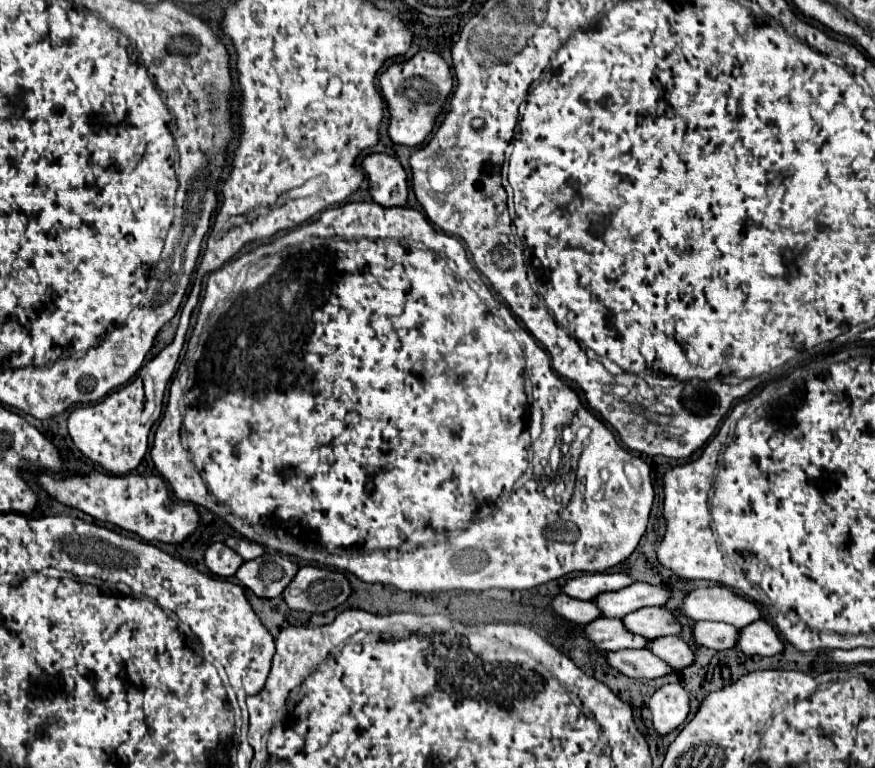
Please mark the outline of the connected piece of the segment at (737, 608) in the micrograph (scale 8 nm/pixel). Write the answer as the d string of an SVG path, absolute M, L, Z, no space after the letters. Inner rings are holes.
M720 585L686 593L678 609L694 621L724 621L734 627L744 627L762 617L752 601Z

